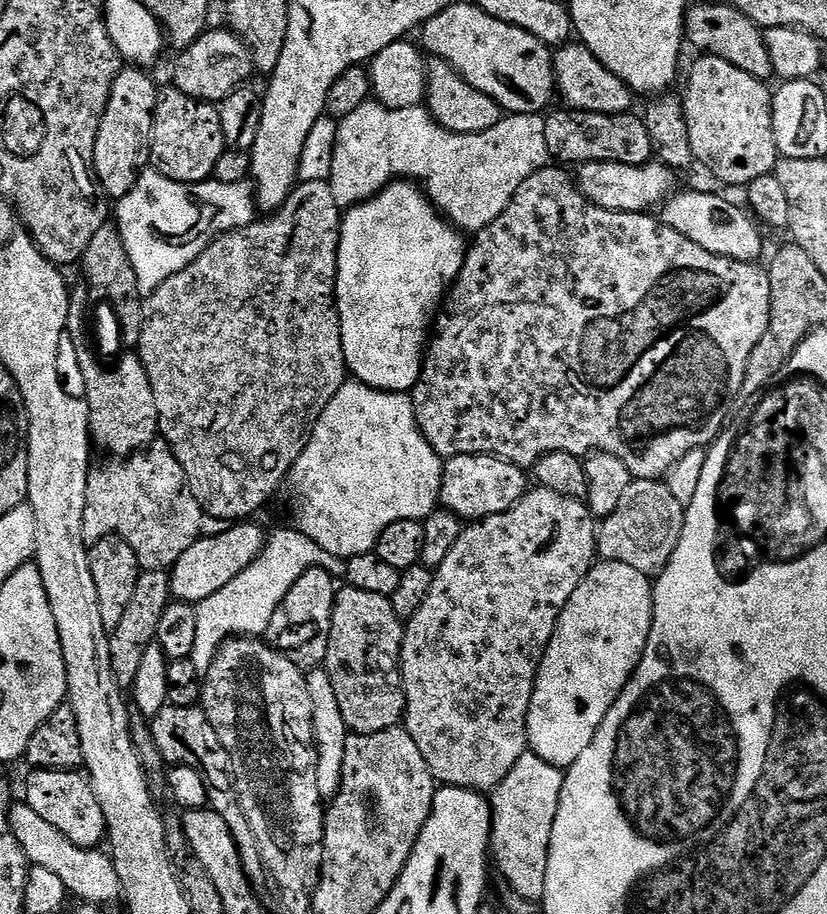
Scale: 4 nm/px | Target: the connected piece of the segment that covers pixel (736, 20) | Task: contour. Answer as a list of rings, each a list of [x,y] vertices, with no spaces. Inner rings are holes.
[[[693,3],[684,17],[684,35],[687,43],[697,48],[697,53],[722,58],[722,62],[730,62],[730,66],[746,70],[746,74],[750,74],[756,80],[768,82],[773,79],[764,32],[731,3]]]

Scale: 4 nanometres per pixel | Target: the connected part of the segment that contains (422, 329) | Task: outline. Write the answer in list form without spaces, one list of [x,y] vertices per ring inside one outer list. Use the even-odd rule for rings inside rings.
[[[393,180],[377,196],[343,213],[336,309],[340,315],[344,361],[355,379],[383,392],[411,393],[424,367],[430,329],[464,265],[466,240],[463,238],[461,229],[441,215],[423,187],[411,180]]]

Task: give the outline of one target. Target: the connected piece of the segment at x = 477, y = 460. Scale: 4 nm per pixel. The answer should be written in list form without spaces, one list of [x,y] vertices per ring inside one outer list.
[[[482,454],[449,456],[444,460],[440,504],[443,511],[453,512],[461,521],[475,522],[510,510],[523,498],[529,488],[529,473],[517,464],[511,464],[509,460],[503,460],[501,456]]]

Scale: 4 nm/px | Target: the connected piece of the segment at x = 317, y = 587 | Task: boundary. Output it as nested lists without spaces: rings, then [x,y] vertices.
[[[327,567],[306,570],[306,574],[302,574],[302,578],[294,582],[294,586],[290,586],[286,598],[282,598],[282,602],[274,610],[274,618],[270,618],[266,633],[266,643],[290,658],[290,662],[294,662],[302,670],[321,667],[330,646],[330,626],[334,618],[338,583],[328,571]]]

